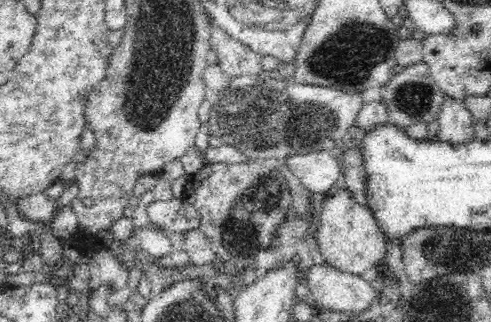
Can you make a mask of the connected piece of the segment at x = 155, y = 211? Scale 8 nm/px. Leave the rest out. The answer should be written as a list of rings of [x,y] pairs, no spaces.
[[[182,199],[154,200],[147,207],[147,217],[167,233],[188,233],[201,226],[200,213]]]

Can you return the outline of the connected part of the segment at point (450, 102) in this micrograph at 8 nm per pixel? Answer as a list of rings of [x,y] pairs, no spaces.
[[[444,95],[438,121],[438,138],[452,146],[460,146],[474,136],[474,119],[463,102]]]

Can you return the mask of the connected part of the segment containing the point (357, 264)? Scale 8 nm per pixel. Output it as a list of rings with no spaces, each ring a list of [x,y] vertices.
[[[340,189],[326,196],[315,227],[318,250],[326,259],[325,265],[340,270],[343,274],[362,277],[371,267],[378,266],[387,254],[387,239],[378,227],[370,207],[356,203],[348,189]]]

